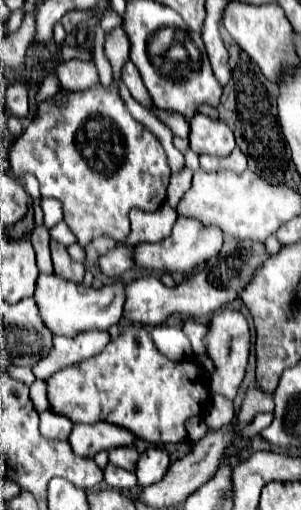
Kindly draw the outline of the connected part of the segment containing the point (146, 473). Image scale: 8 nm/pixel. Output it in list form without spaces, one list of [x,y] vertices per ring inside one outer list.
[[[148,446],[136,466],[136,476],[138,476],[138,484],[140,486],[150,486],[160,482],[160,478],[164,478],[164,474],[168,472],[170,466],[170,456],[164,448],[156,448],[156,446]]]

